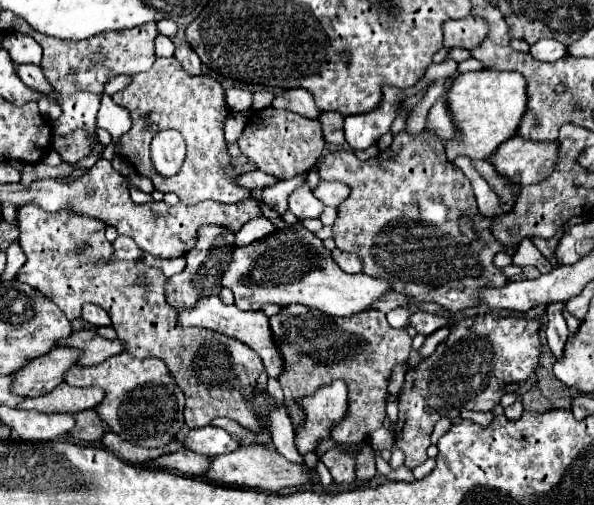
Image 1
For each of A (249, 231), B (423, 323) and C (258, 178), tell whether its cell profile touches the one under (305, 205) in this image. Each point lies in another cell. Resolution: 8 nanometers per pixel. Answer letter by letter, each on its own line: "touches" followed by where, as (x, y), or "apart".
A: apart
B: apart
C: apart

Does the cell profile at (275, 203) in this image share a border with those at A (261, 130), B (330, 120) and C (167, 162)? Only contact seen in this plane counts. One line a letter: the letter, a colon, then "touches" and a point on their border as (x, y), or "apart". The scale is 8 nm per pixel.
A: touches (294, 176)
B: apart
C: apart

